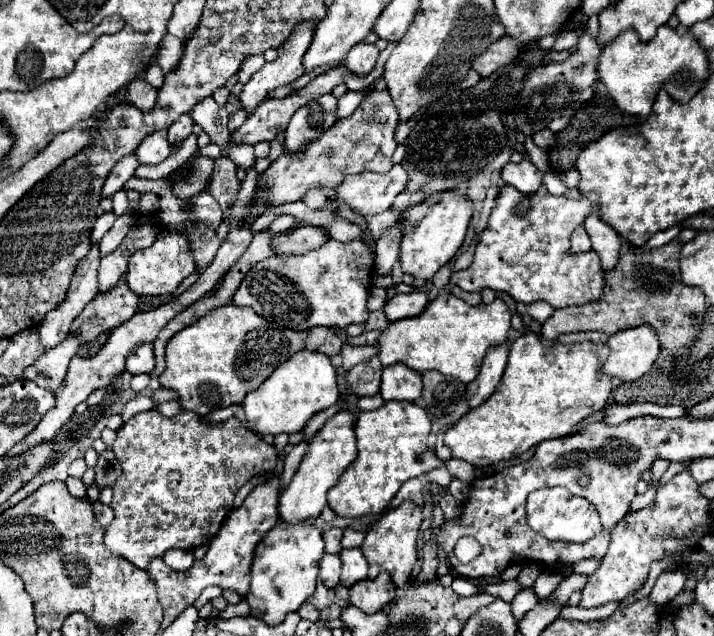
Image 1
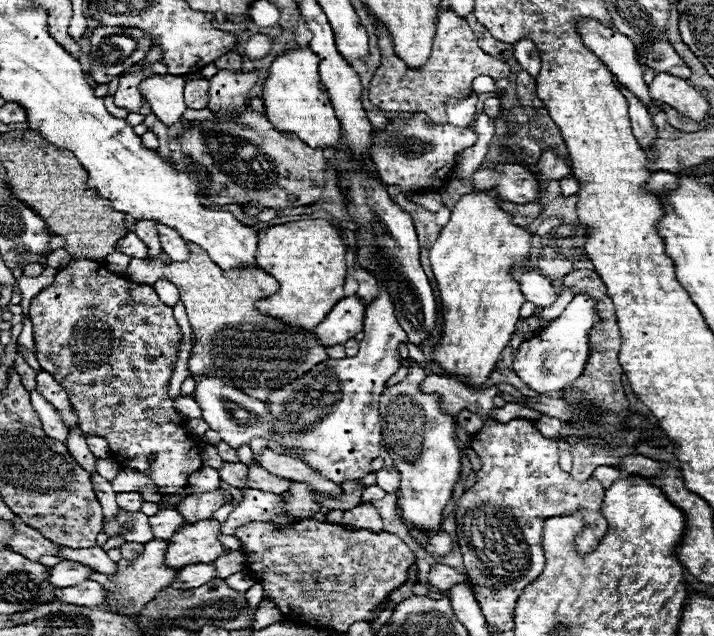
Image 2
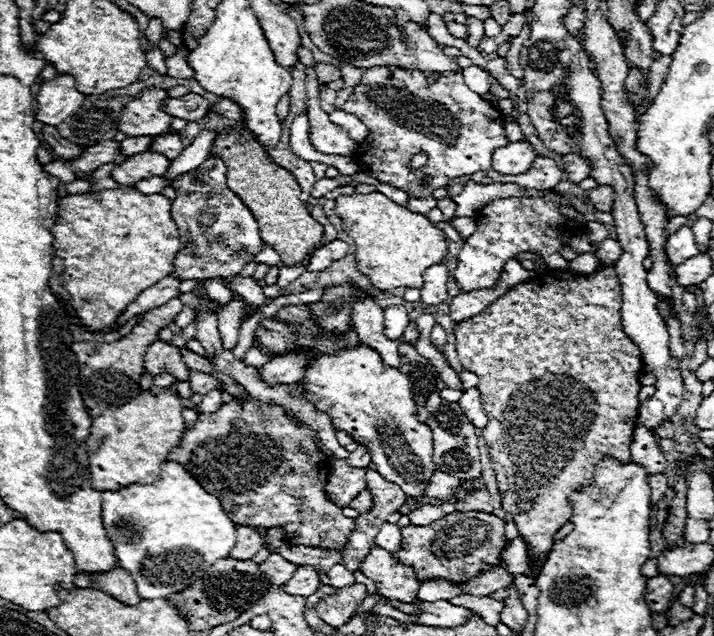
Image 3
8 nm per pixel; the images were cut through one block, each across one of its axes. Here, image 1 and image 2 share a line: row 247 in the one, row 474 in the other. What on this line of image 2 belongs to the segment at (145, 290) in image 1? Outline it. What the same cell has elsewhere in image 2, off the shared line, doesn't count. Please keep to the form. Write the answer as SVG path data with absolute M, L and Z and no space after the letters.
M72 260L66 268L58 270L50 286L34 296L28 316L34 324L36 358L42 370L50 372L68 392L80 428L92 436L106 438L120 466L148 472L156 486L186 486L188 476L202 468L202 444L176 412L174 398L168 396L168 382L182 346L182 332L172 316L172 308L158 298L156 290L112 274L100 262Z

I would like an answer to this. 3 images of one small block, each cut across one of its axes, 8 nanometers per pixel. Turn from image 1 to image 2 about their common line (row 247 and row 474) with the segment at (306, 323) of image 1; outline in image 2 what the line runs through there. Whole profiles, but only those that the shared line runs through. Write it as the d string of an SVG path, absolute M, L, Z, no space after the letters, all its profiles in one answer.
M380 282L378 288L378 296L366 306L364 340L360 342L358 354L324 360L324 364L318 364L312 372L294 380L294 384L272 392L272 400L268 400L276 420L272 430L280 434L280 442L300 448L304 462L322 476L328 476L328 480L336 480L336 484L358 480L372 472L370 462L378 458L382 450L382 428L376 404L386 380L400 368L398 344L408 342L406 332L396 320L386 286Z

